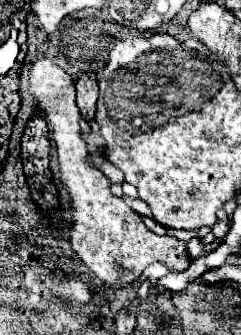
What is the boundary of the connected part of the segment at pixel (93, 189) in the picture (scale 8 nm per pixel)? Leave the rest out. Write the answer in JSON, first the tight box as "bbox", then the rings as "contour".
{"bbox":[30,59,190,289],"contour":[[[38,59],[30,67],[30,93],[34,95],[38,111],[46,115],[46,121],[50,121],[52,127],[52,139],[56,141],[60,157],[62,183],[74,201],[70,245],[86,245],[80,249],[84,251],[82,261],[88,265],[88,269],[94,275],[98,273],[100,281],[116,289],[134,283],[152,261],[164,261],[172,271],[186,269],[190,263],[186,243],[146,229],[142,217],[136,215],[122,199],[110,193],[110,179],[94,163],[90,163],[90,153],[82,139],[82,117],[76,107],[72,77],[52,61]]]}

